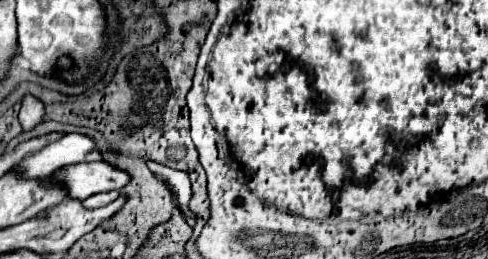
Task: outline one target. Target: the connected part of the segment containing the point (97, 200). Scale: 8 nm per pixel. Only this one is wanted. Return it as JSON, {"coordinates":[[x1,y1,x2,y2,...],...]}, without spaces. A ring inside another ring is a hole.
{"coordinates":[[110,191,110,193,96,193,96,195,88,197,88,199,84,199,84,201,82,201,82,205,86,205,86,207,102,207,102,205,108,205,110,201,116,201,118,197,120,197,120,193,118,193,118,191]]}

